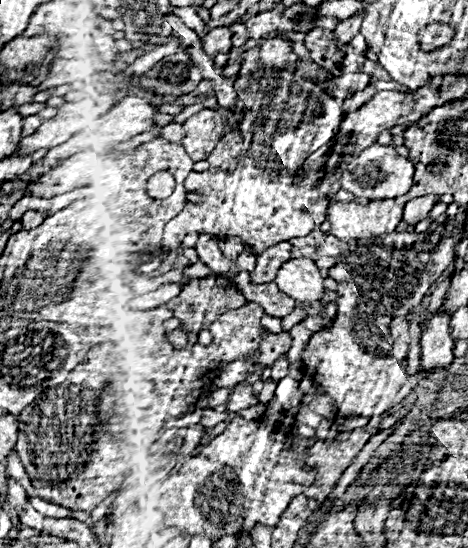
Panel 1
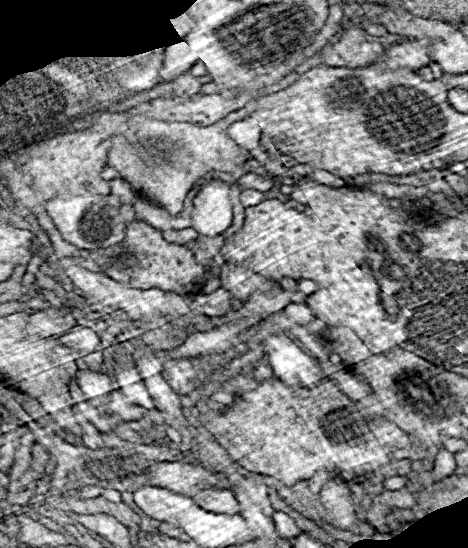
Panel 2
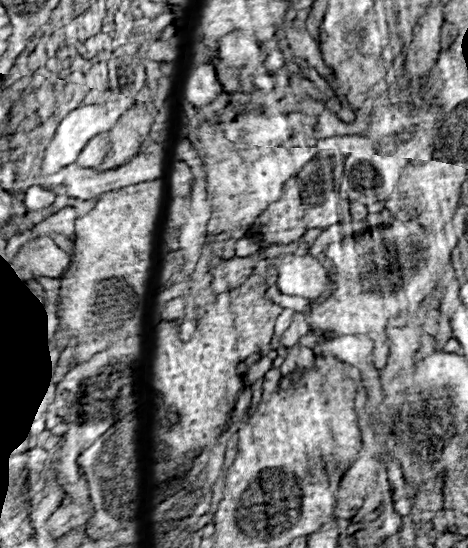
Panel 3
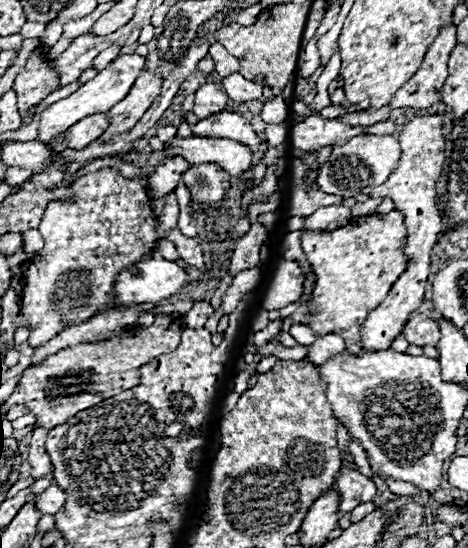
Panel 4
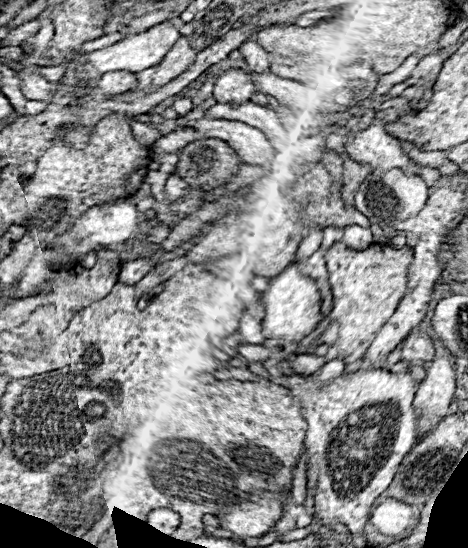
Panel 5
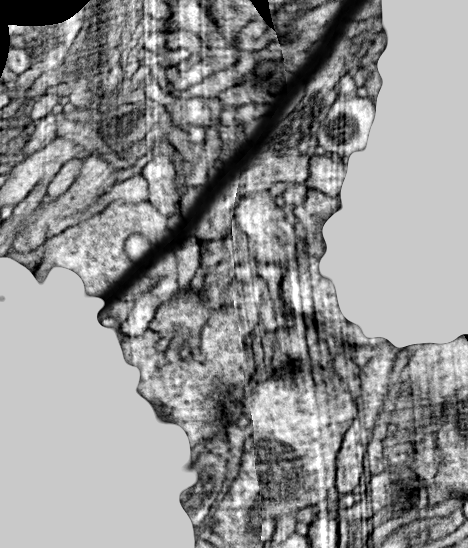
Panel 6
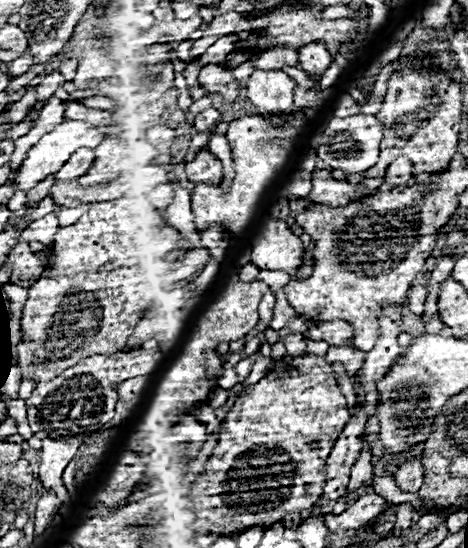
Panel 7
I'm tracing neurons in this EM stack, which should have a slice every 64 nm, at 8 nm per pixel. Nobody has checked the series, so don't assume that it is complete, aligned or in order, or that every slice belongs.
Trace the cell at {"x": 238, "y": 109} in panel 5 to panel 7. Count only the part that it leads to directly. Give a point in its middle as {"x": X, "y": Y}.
{"x": 206, "y": 120}

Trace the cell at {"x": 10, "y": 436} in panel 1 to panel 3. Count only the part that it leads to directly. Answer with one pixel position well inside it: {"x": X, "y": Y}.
{"x": 53, "y": 502}

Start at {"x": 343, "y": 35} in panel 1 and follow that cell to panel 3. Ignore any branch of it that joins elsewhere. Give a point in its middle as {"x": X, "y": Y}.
{"x": 237, "y": 50}

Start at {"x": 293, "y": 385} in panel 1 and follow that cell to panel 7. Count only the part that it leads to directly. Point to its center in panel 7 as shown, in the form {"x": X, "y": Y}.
{"x": 295, "y": 343}

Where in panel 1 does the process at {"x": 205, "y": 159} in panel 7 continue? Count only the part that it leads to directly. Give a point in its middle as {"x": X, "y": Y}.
{"x": 227, "y": 154}

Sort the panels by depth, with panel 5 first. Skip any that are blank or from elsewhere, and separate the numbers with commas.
5, 4, 2, 3, 7, 6, 1

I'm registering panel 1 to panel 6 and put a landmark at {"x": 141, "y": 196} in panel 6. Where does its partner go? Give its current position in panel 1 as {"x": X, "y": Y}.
{"x": 179, "y": 141}

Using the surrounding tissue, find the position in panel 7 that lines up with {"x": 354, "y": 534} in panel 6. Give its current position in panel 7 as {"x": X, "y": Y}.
{"x": 341, "y": 542}

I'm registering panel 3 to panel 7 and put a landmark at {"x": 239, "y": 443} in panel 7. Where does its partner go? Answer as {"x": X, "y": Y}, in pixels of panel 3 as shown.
{"x": 252, "y": 467}

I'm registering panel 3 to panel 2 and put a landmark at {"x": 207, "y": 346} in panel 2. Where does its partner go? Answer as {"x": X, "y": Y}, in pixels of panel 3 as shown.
{"x": 192, "y": 219}

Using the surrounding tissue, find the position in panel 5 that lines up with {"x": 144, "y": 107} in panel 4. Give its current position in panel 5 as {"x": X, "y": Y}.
{"x": 168, "y": 78}

